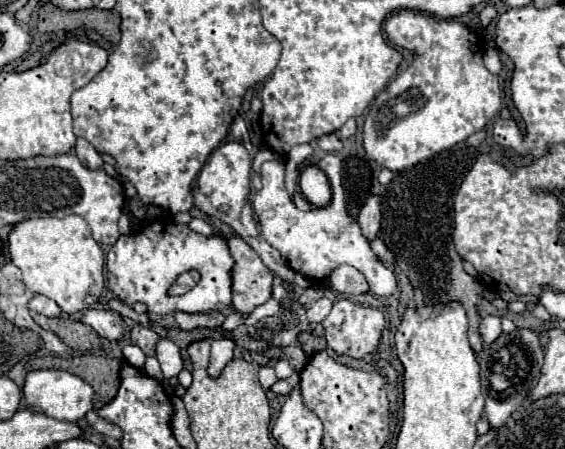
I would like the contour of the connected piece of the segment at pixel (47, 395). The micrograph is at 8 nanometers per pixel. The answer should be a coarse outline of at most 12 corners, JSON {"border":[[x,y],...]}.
{"border":[[33,370],[23,396],[65,422],[93,408],[91,386],[63,370]]}

